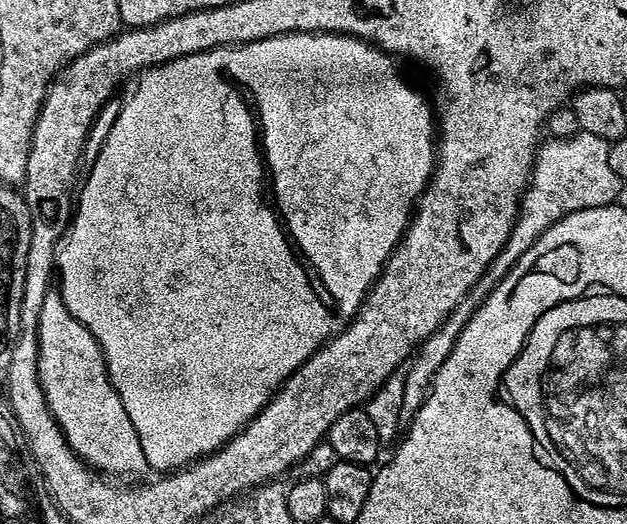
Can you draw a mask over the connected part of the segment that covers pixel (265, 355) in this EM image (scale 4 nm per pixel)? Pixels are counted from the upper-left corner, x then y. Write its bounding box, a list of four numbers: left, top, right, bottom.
[57,32,437,474]

